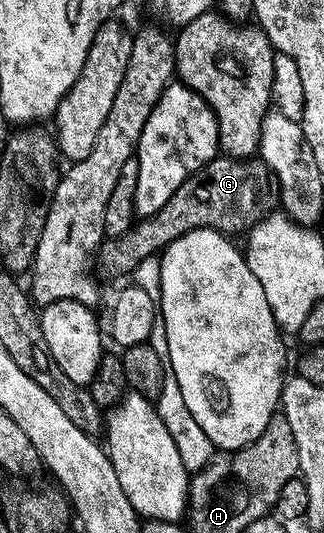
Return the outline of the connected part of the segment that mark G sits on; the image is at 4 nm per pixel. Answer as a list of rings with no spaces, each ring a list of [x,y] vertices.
[[[219,155],[211,159],[204,167],[200,167],[200,171],[192,174],[187,181],[180,183],[180,187],[176,187],[172,199],[168,199],[168,203],[164,203],[164,207],[160,207],[160,211],[156,211],[151,217],[135,220],[124,236],[103,240],[96,254],[97,272],[99,274],[102,272],[106,277],[122,277],[125,273],[127,276],[142,259],[154,254],[161,254],[167,245],[171,245],[176,239],[180,239],[180,235],[184,235],[188,231],[217,229],[220,233],[235,235],[234,233],[240,232],[241,229],[243,231],[249,230],[251,226],[257,224],[259,220],[270,213],[275,205],[276,182],[274,174],[270,172],[270,168],[266,164],[260,159]]]

